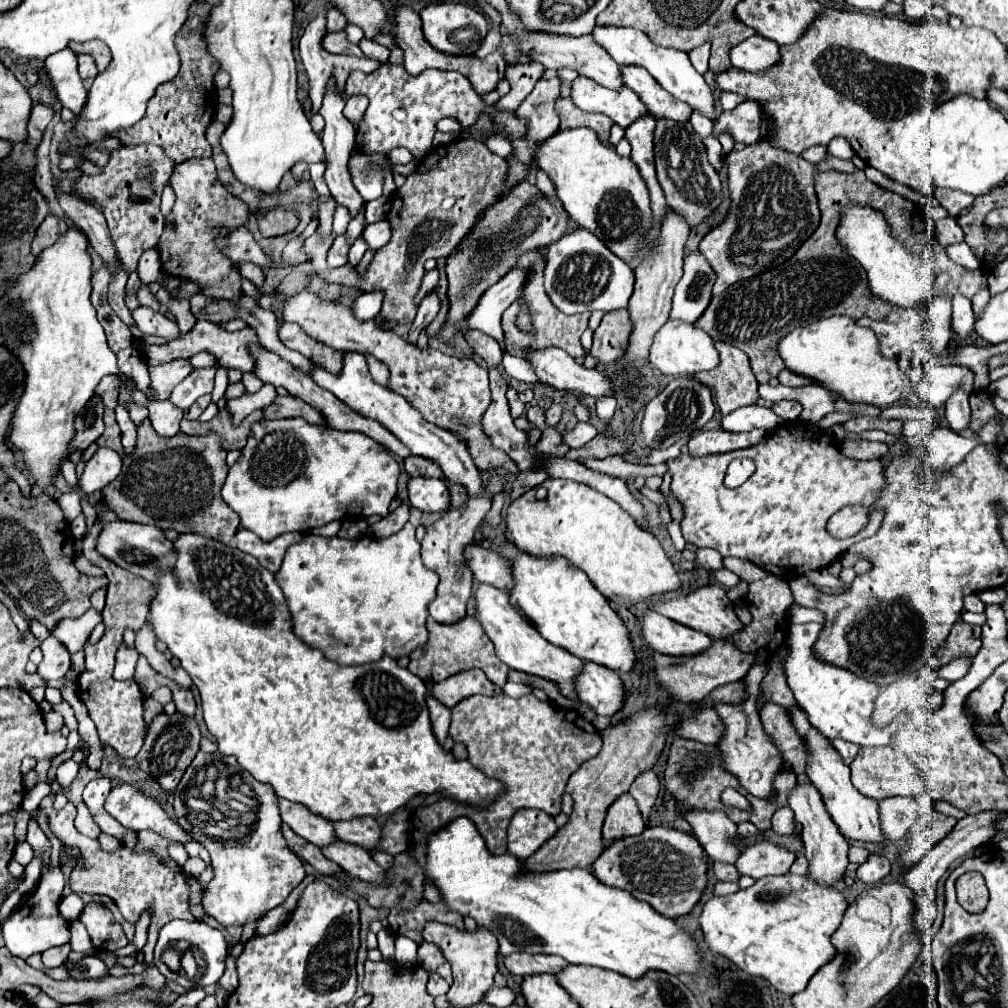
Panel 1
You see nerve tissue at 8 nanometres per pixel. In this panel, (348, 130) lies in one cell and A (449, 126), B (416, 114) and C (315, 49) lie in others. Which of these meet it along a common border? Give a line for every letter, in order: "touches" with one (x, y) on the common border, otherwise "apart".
A: apart
B: touches (354, 137)
C: touches (323, 97)

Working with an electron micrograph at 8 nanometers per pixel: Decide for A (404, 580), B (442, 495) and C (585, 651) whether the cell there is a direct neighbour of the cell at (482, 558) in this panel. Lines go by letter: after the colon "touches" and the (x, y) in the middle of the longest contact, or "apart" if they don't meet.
A: apart
B: apart
C: touches (508, 565)

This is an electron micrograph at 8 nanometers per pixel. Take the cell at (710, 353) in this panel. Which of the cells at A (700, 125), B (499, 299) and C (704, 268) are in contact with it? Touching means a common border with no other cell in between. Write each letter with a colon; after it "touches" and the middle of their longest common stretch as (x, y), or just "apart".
A: apart
B: apart
C: touches (682, 320)

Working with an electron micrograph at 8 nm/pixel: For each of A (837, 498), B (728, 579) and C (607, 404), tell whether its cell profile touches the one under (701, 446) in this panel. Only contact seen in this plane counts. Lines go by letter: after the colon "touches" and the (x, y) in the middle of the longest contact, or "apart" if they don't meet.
A: touches (728, 452)
B: apart
C: apart

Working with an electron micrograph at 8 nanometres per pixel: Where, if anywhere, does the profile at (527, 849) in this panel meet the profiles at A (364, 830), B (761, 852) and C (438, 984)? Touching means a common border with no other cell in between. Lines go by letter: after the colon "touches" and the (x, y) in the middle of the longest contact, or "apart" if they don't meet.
A: apart
B: apart
C: apart

